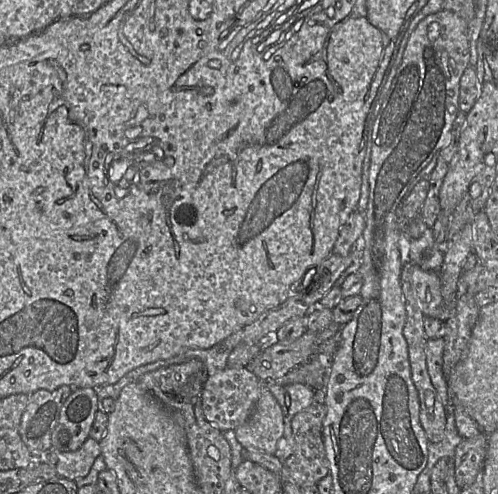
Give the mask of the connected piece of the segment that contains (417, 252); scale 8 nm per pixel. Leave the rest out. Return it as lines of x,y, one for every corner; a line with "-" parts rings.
431,228
421,237
410,240
409,262
429,271
439,271
443,263
444,247
437,244

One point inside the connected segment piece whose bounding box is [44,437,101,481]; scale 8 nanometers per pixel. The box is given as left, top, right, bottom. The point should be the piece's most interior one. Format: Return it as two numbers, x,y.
71,465

